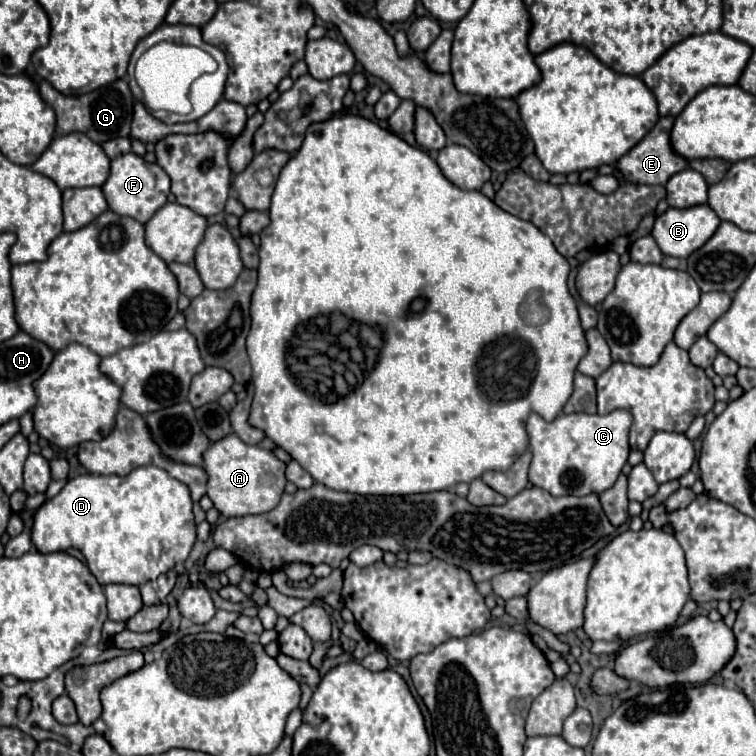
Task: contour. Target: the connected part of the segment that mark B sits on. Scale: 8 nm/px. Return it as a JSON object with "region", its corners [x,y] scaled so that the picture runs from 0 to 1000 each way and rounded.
{"region":[[[931,269],[907,276],[881,276],[868,287],[862,313],[886,340],[910,340],[926,329],[950,303],[950,284]]]}

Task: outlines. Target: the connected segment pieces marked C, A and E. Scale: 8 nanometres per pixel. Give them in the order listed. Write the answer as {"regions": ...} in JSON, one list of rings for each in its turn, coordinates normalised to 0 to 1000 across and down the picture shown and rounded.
{"regions":[[[[815,541],[802,549],[754,546],[738,549],[733,557],[720,557],[704,546],[696,557],[701,578],[701,639],[722,647],[728,655],[794,655],[817,634],[831,610],[831,567],[836,549],[828,541]]],[[[302,575],[288,586],[280,586],[270,597],[270,623],[275,628],[275,657],[291,681],[302,684],[323,684],[352,679],[362,673],[376,652],[378,615],[365,607],[357,597],[344,594],[341,589],[325,589],[315,581],[315,575]]],[[[876,155],[854,179],[847,189],[841,189],[828,205],[823,205],[815,216],[815,224],[831,242],[844,242],[844,245],[878,245],[892,229],[902,226],[907,221],[907,213],[894,205],[886,194],[886,168],[889,157]]]]}

